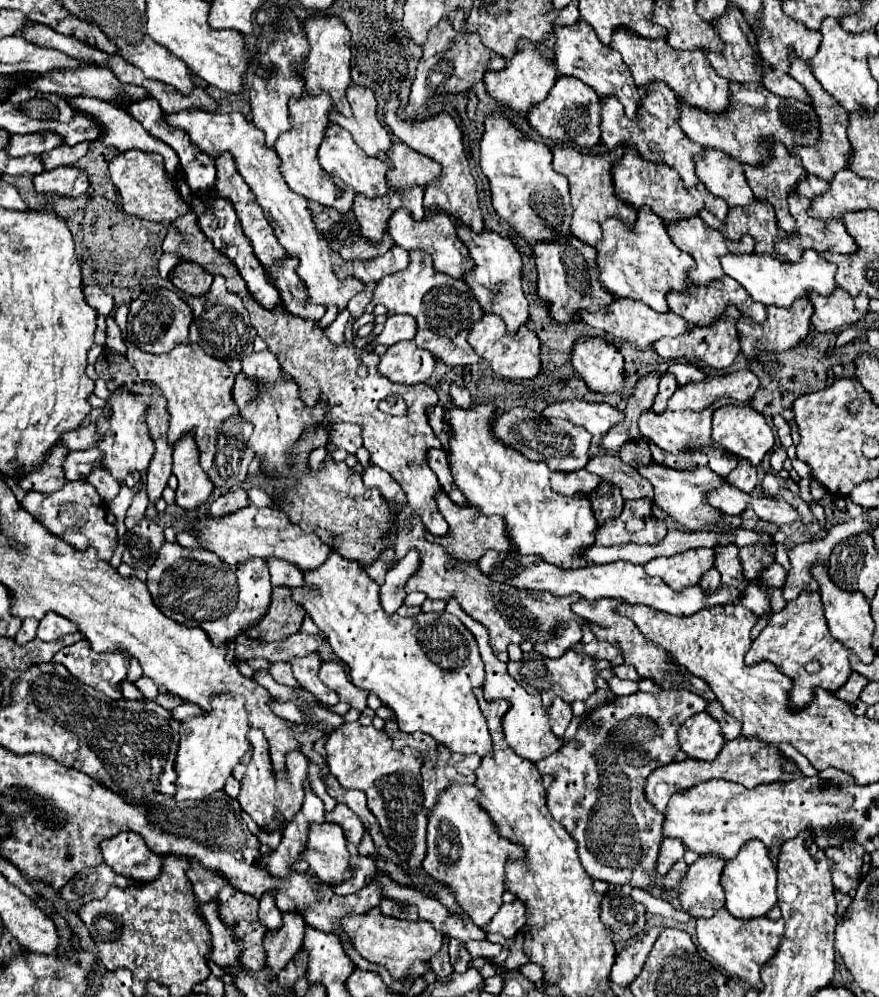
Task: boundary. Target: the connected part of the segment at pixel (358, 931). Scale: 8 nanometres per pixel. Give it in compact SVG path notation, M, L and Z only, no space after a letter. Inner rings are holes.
M377 908L371 910L367 916L347 916L343 918L341 924L345 932L353 938L355 950L365 960L385 966L395 980L403 980L417 960L423 964L429 964L431 958L437 956L443 946L443 938L433 928L431 922L425 922L425 920L409 922L409 920L393 918L393 916L383 916Z

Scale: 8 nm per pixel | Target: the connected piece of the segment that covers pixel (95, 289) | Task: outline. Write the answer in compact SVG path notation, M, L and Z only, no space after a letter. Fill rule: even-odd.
M85 286L83 288L85 292L85 300L89 306L93 306L97 310L97 314L101 316L109 316L111 310L113 310L113 296L107 294L105 290L101 290L99 286Z

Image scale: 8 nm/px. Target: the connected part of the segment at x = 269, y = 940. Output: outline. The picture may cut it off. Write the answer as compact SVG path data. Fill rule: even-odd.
M283 914L283 926L279 930L267 932L263 938L263 948L267 954L265 966L279 974L289 960L299 952L303 944L303 930L305 922L299 914Z

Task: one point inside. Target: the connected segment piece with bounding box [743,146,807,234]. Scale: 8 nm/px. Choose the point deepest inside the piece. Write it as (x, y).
(771, 183)

